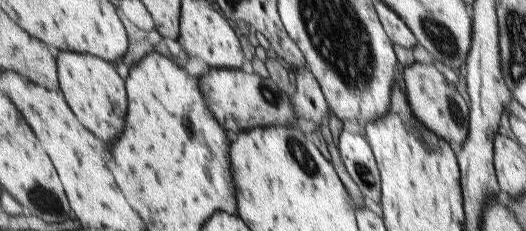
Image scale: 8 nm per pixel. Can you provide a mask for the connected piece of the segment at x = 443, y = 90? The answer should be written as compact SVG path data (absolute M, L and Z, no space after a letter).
M415 62L405 69L402 76L403 91L406 93L413 116L433 134L443 139L458 154L468 139L470 108L456 90L454 81L449 82L434 65Z

